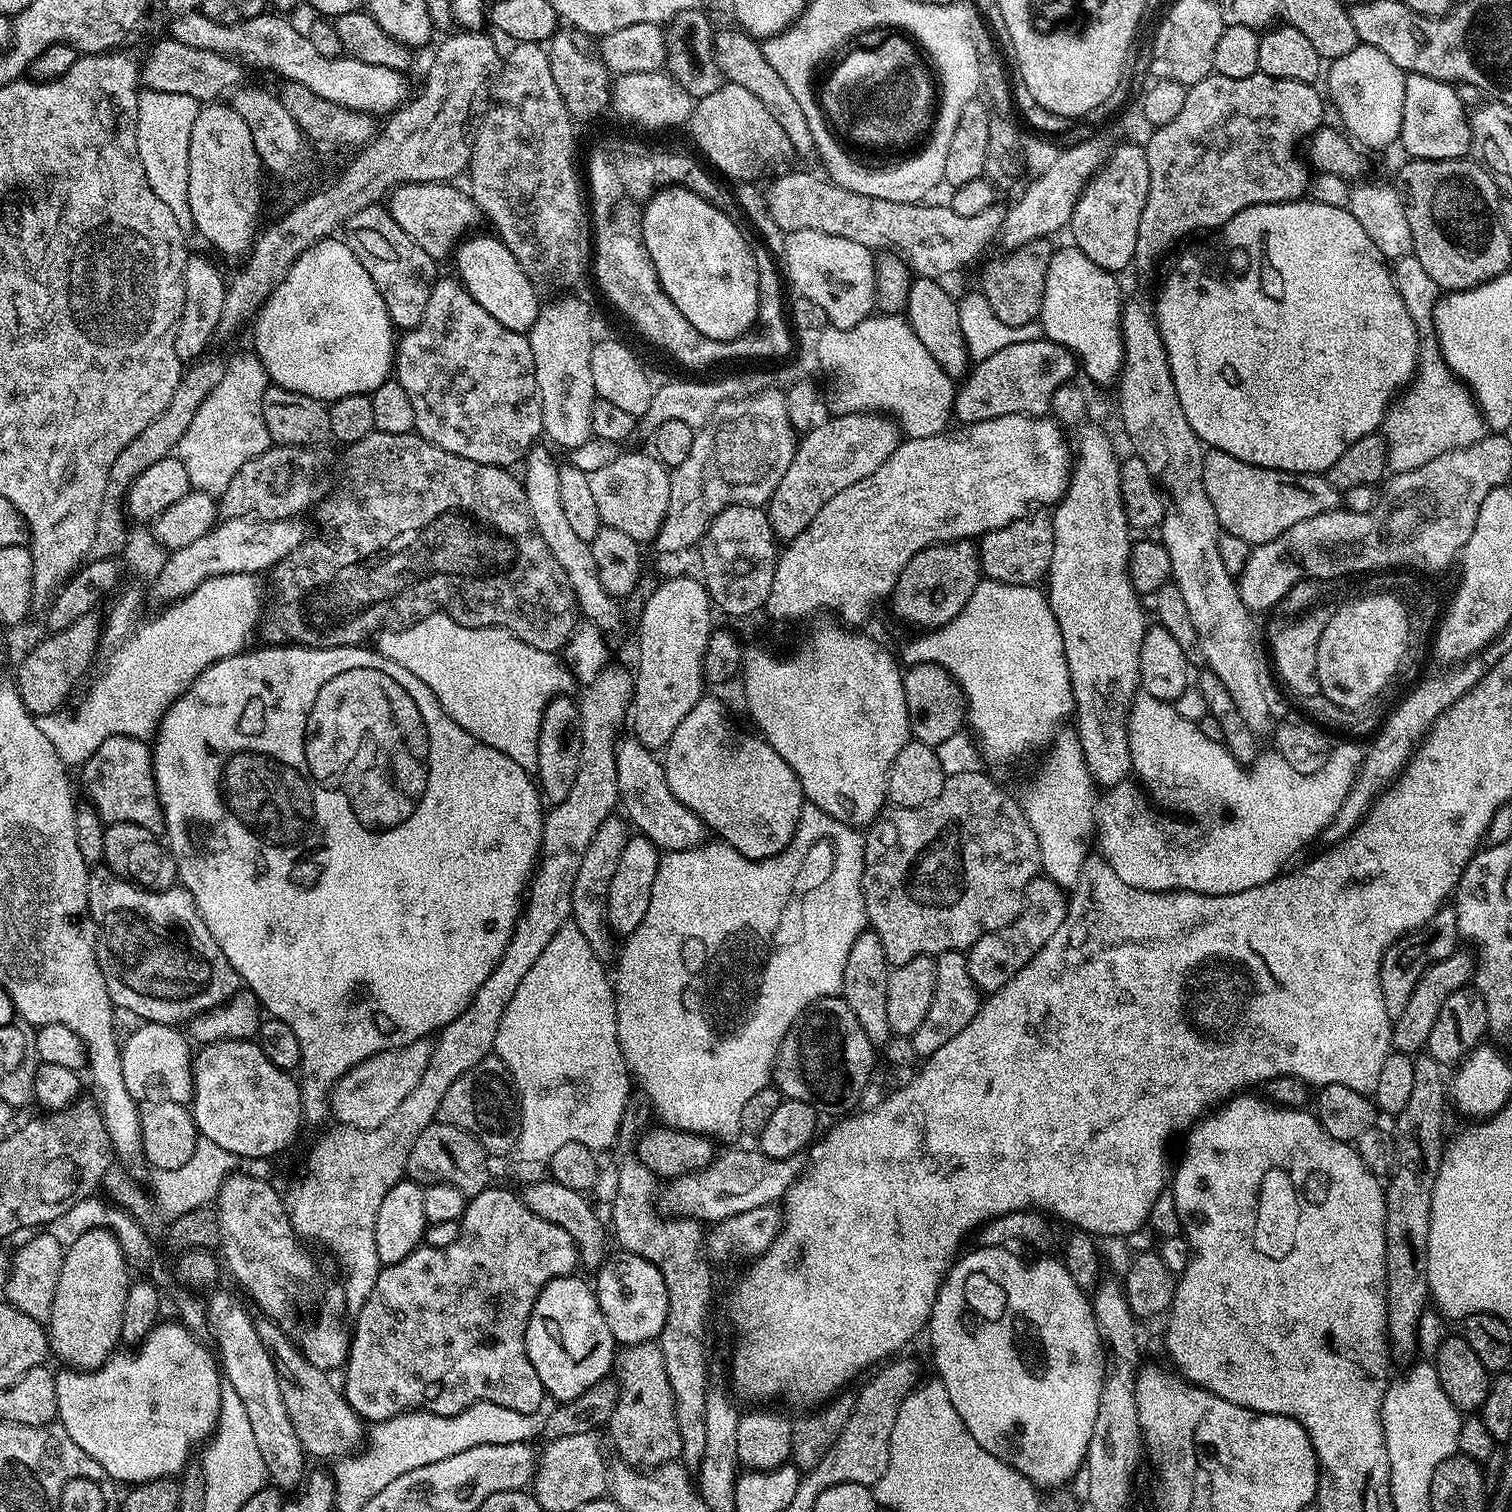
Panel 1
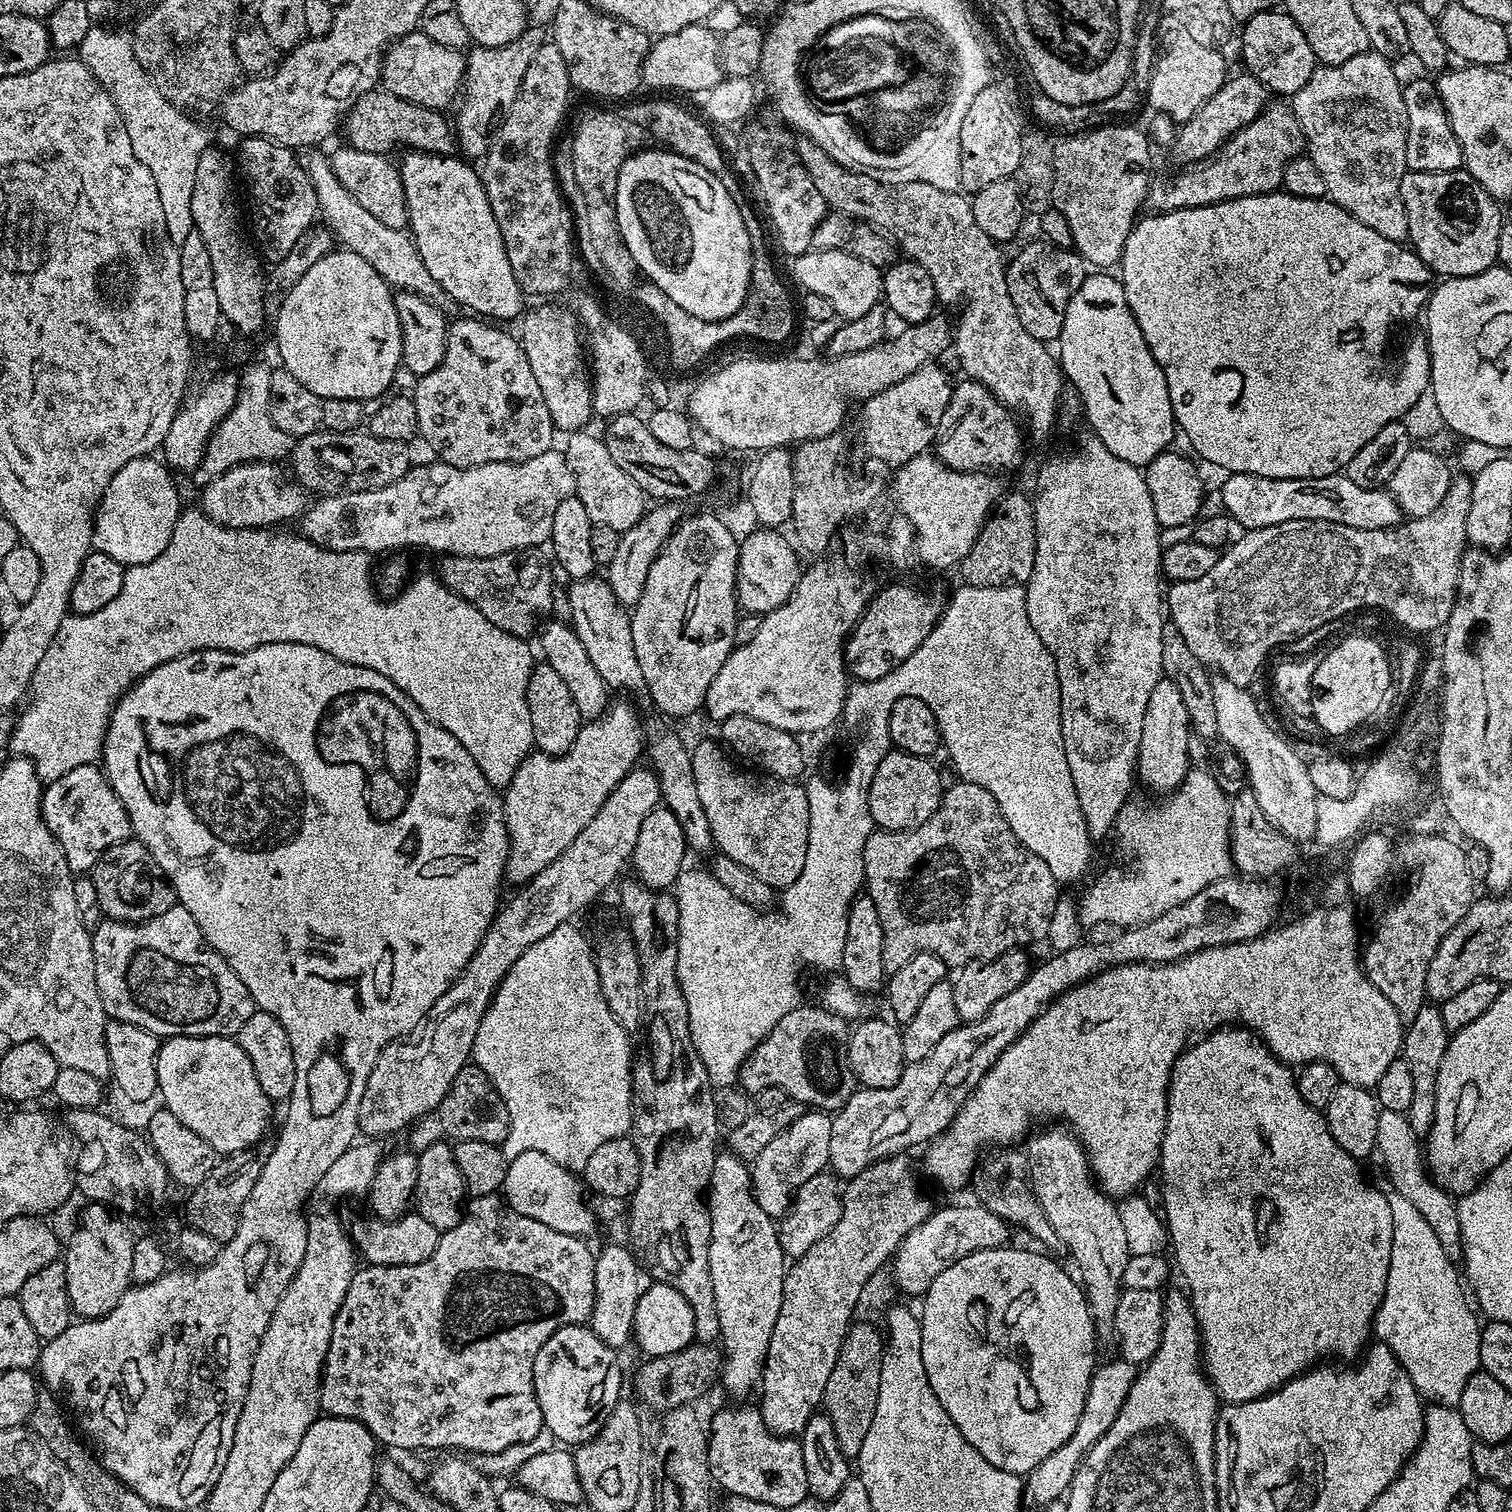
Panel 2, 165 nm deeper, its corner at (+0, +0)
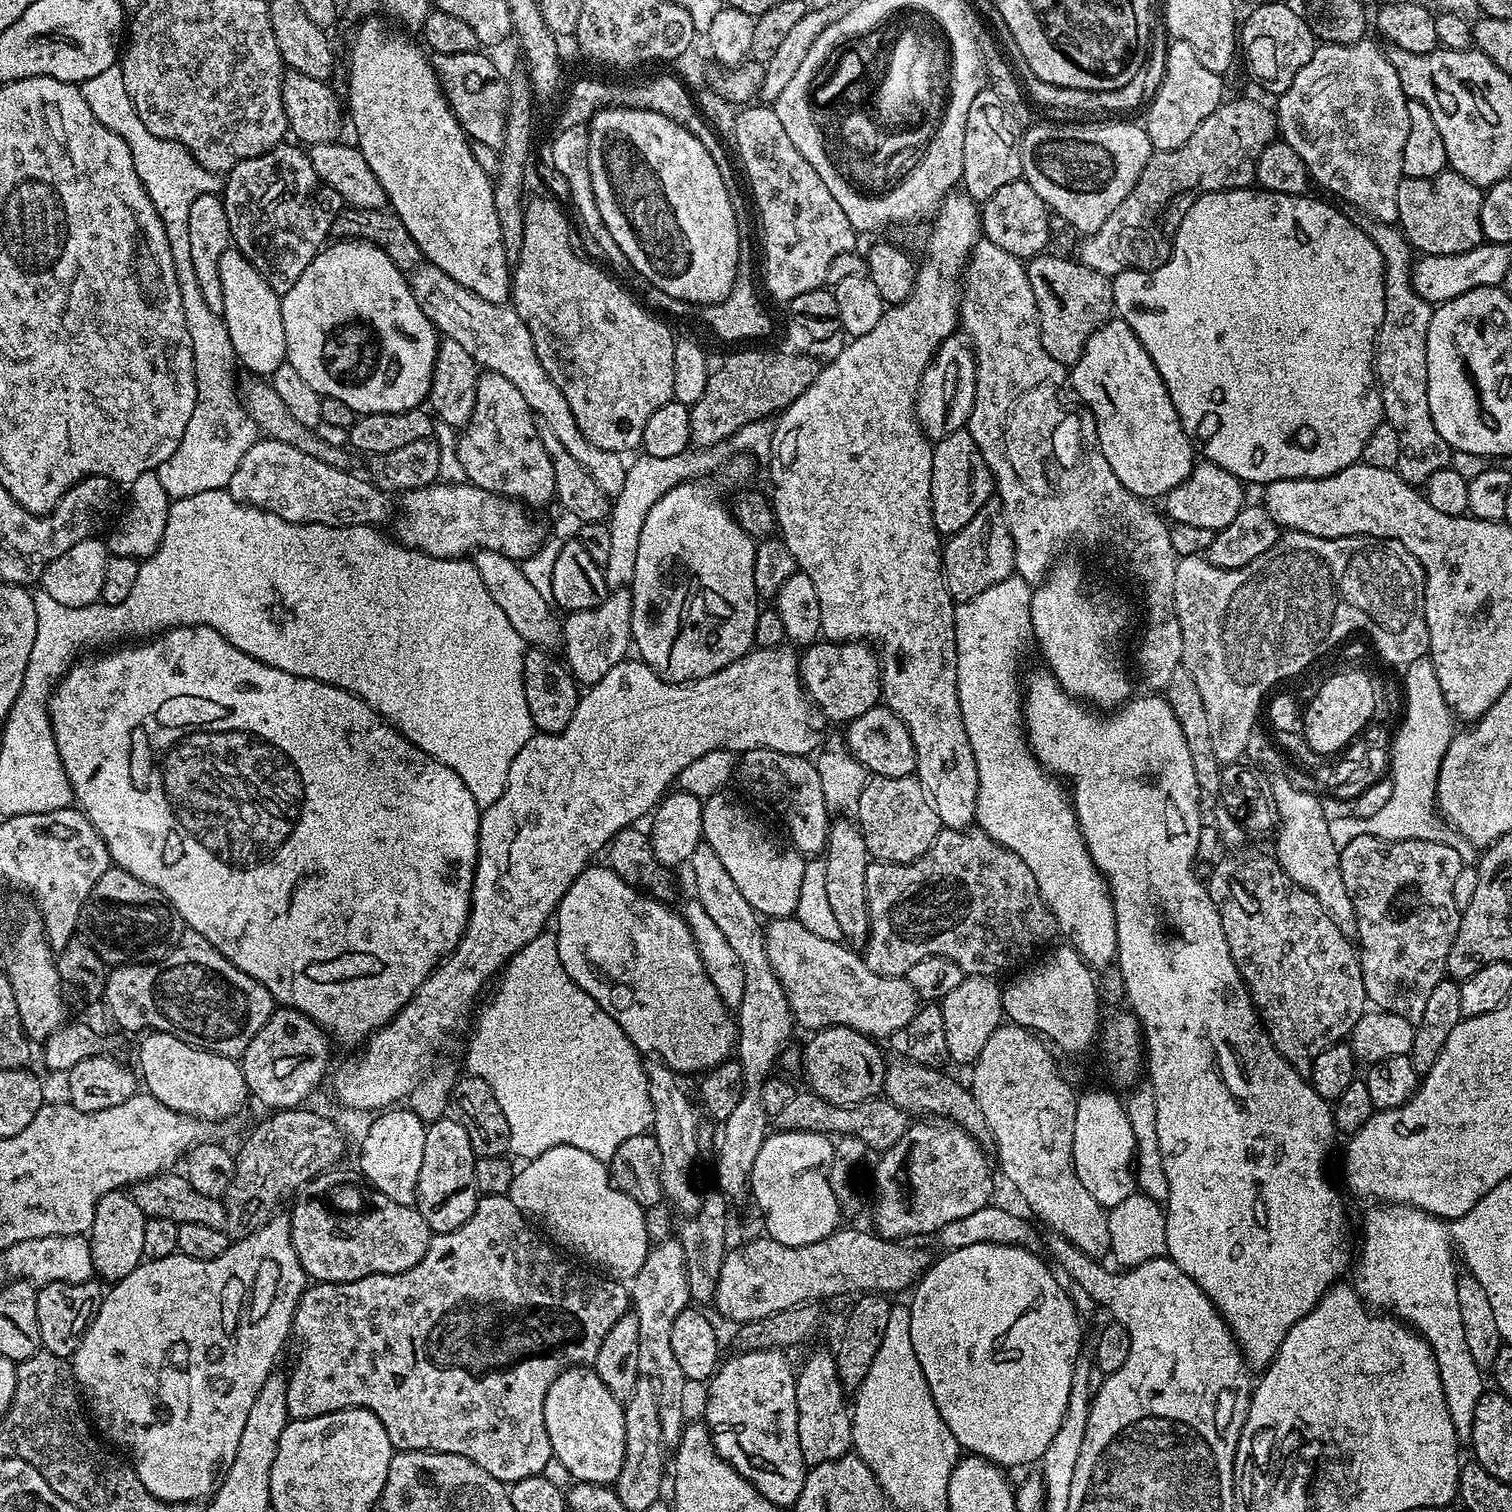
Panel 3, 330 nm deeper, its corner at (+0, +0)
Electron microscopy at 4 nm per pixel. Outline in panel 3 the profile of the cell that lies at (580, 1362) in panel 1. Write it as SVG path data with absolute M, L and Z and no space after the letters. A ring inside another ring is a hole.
M577 1366L554 1378L544 1399L544 1425L553 1457L566 1466L573 1481L615 1485L626 1454L624 1406L606 1390L596 1371Z

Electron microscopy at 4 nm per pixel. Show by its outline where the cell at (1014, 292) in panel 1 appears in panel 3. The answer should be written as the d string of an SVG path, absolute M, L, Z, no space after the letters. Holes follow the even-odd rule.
M1041 254L1027 261L1026 267L1030 278L1030 290L1034 290L1034 302L1038 306L1040 319L1040 337L1042 346L1054 358L1054 362L1071 366L1078 362L1088 339L1093 336L1108 320L1113 319L1112 280L1098 274L1098 270L1090 270L1079 259L1067 260L1064 256L1048 256Z

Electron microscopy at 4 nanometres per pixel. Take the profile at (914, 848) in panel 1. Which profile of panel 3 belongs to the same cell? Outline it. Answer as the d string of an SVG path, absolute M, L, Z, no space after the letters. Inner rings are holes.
M972 826L967 830L944 828L930 846L930 850L926 850L926 854L922 854L917 860L909 864L869 863L866 870L866 898L868 899L870 934L868 935L868 943L862 949L862 955L866 966L870 966L870 970L874 970L874 974L882 974L883 976L904 978L907 977L910 966L914 966L914 962L922 962L922 958L930 958L931 956L945 956L958 962L960 969L969 976L996 978L999 977L999 972L1004 972L1007 968L1010 968L1009 970L1015 969L1024 960L1022 959L1023 956L1026 956L1025 958L1031 957L1037 950L1043 949L1049 943L1047 940L1052 935L1057 935L1058 932L1056 920L1052 917L1051 910L1046 906L1046 902L1038 890L1038 882L1034 882L1034 874L1030 874L1030 866L1026 866L1026 862L1022 862L1022 858L1018 858L1018 854L1014 854L1009 848L994 842L994 838L986 835L979 826Z

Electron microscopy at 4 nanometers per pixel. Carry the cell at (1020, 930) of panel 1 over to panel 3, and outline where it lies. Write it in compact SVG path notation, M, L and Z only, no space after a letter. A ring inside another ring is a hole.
M965 975L962 982L946 998L939 1001L942 1010L942 1023L946 1029L946 1050L948 1060L956 1064L971 1065L982 1054L982 1046L994 1034L994 1030L1000 1027L1005 1019L1003 1010L1003 998L1001 985L990 976Z

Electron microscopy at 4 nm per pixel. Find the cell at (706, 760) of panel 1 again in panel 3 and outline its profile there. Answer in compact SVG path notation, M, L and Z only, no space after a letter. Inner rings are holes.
M717 794L707 797L703 801L704 813L702 814L702 840L718 854L722 866L726 866L730 878L738 885L742 898L750 902L750 906L764 918L777 916L792 916L798 906L798 894L802 894L802 878L804 877L805 857L797 848L792 847L787 839L779 840L776 836L768 836L768 828L747 808L736 800L731 800L728 794Z

